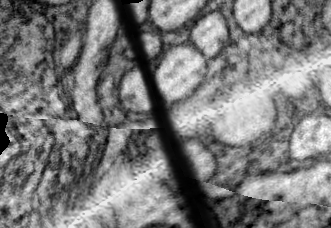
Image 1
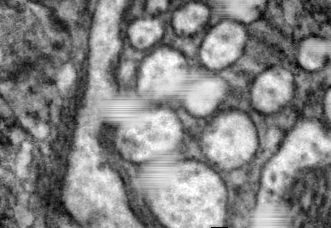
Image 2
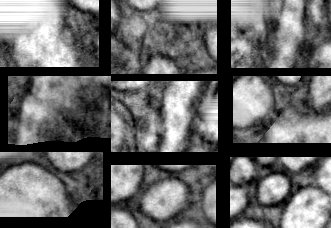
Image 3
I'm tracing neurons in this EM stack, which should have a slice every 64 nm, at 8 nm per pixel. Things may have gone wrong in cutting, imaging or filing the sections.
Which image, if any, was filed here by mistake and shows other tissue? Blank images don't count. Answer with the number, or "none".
none

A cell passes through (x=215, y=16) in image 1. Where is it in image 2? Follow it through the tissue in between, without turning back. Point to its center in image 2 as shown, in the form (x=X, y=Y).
(x=245, y=1)

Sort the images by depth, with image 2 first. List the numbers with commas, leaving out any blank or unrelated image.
2, 3, 1

